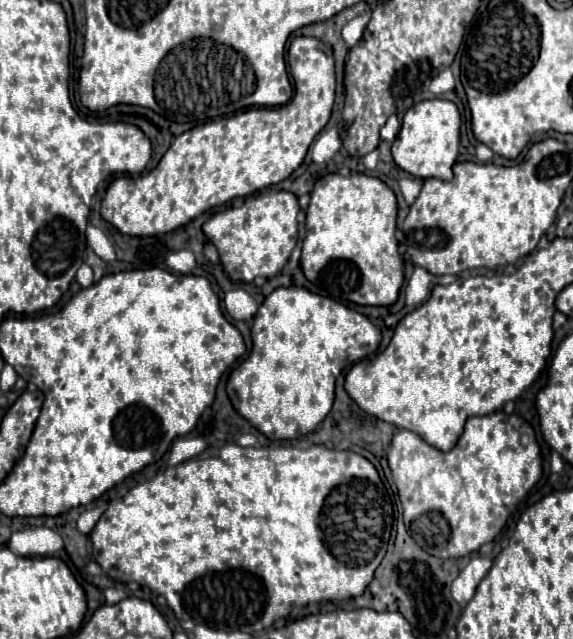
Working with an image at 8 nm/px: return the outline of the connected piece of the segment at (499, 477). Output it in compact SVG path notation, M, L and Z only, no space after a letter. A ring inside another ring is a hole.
M505 412L469 418L463 436L451 452L433 448L411 430L399 430L391 440L387 460L399 490L407 532L427 554L437 558L469 556L491 542L503 530L513 506L517 506L541 478L541 450L531 424L517 414L509 416Z

